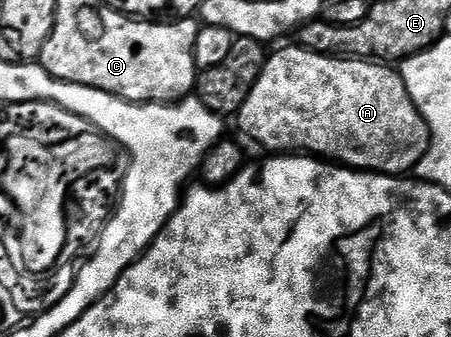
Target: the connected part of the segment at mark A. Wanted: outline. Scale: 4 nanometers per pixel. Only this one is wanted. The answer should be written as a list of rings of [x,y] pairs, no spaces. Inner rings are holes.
[[[293,45],[286,47],[283,51],[278,51],[269,56],[266,64],[262,67],[260,77],[256,85],[248,93],[248,97],[242,102],[236,116],[238,127],[254,143],[259,143],[262,147],[267,147],[270,153],[305,153],[315,157],[321,157],[334,165],[341,165],[355,171],[372,171],[380,175],[401,176],[403,173],[410,173],[415,170],[420,161],[420,157],[430,147],[430,130],[428,125],[422,120],[422,114],[414,106],[412,97],[408,93],[402,81],[402,76],[393,66],[387,65],[382,61],[371,61],[368,59],[344,59],[333,55],[321,55],[315,51],[309,51],[307,47]]]

